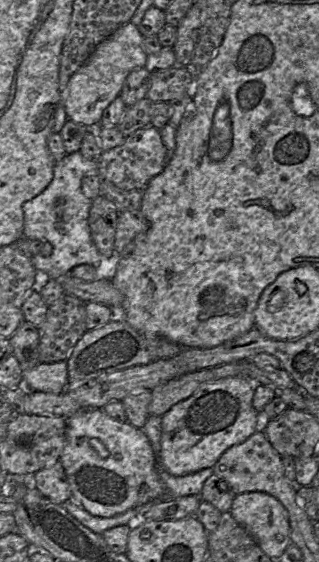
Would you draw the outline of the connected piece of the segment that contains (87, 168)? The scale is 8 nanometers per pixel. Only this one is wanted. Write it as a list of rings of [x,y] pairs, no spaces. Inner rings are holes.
[[[80,151],[66,156],[55,163],[53,179],[50,184],[36,197],[23,204],[24,212],[24,230],[23,237],[29,240],[39,240],[49,242],[52,247],[52,253],[49,256],[36,254],[32,256],[31,262],[35,270],[42,279],[57,279],[60,276],[70,273],[70,271],[81,264],[89,264],[97,267],[104,257],[97,249],[89,227],[89,213],[92,200],[87,198],[82,190],[81,183],[83,177],[87,175],[98,174],[98,162],[88,160]]]

